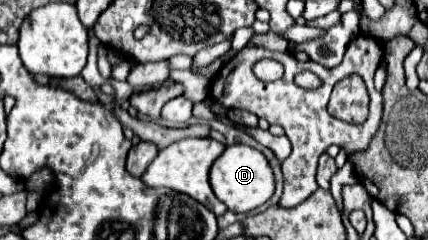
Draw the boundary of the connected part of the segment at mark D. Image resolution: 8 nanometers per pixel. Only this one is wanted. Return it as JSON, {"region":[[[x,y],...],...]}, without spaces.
{"region":[[[246,144],[226,146],[222,156],[214,162],[210,170],[210,186],[214,194],[228,206],[232,212],[252,212],[254,208],[266,204],[274,194],[274,172],[266,160],[266,156]]]}

